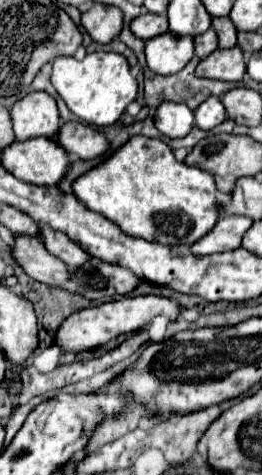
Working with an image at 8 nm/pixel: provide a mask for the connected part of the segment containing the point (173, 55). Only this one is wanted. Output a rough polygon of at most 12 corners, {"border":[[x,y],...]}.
{"border":[[193,36],[145,42],[149,70],[177,74],[195,56]]}

